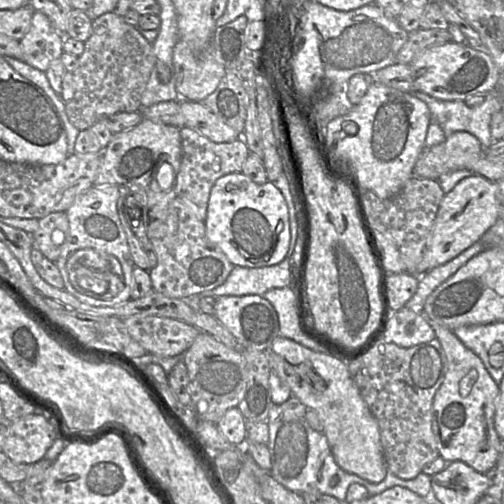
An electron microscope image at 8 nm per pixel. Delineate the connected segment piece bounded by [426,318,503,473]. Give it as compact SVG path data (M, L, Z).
M426 318L447 358L444 380L433 398L433 431L439 457L447 462L462 461L480 473L491 472L501 454L503 441L494 427L495 404L499 385L482 360L452 332Z

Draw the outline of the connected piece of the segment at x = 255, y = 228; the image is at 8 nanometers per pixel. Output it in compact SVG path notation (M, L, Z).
M241 172L227 174L213 185L205 218L206 237L236 267L262 268L290 255L289 208L272 182L258 185Z

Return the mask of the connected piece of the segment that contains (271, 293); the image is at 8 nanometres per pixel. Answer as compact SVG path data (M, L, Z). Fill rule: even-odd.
M295 284L271 289L264 293L263 297L271 303L277 313L279 336L293 340L312 351L326 353L319 344L309 339L304 333L301 324L299 291Z

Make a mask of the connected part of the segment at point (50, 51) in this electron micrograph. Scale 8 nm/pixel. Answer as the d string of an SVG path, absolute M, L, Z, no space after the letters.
M34 11L30 29L20 40L24 61L36 69L46 71L51 62L64 53L64 35L56 29L48 16Z

